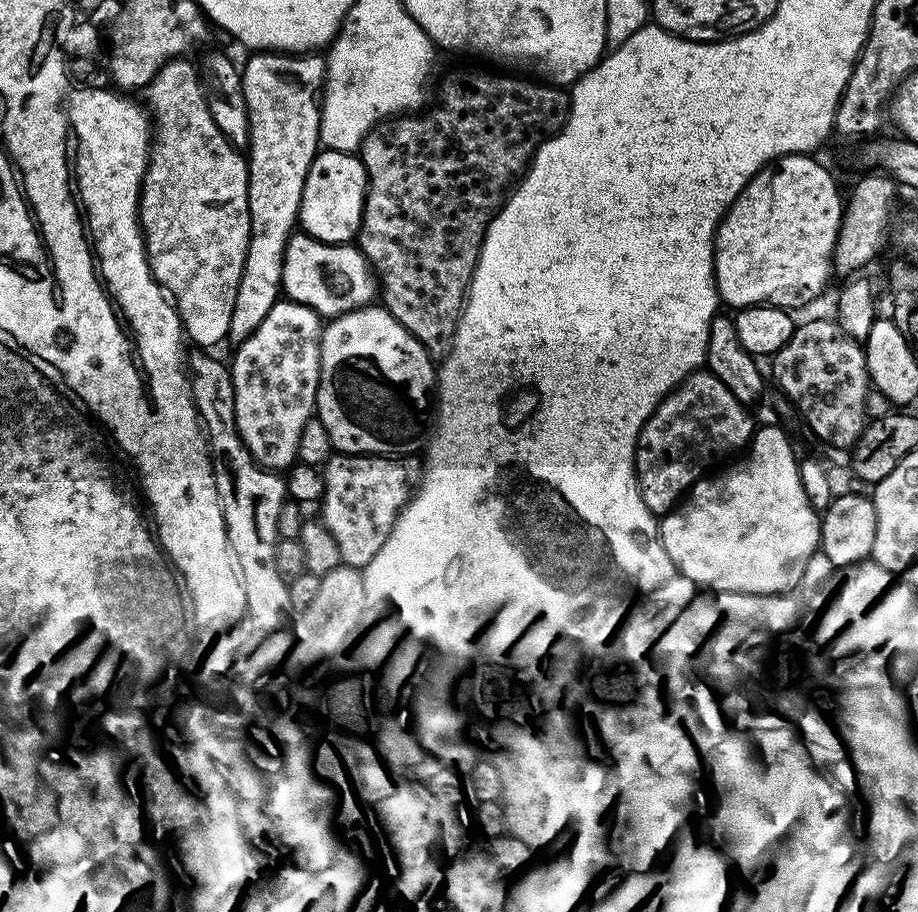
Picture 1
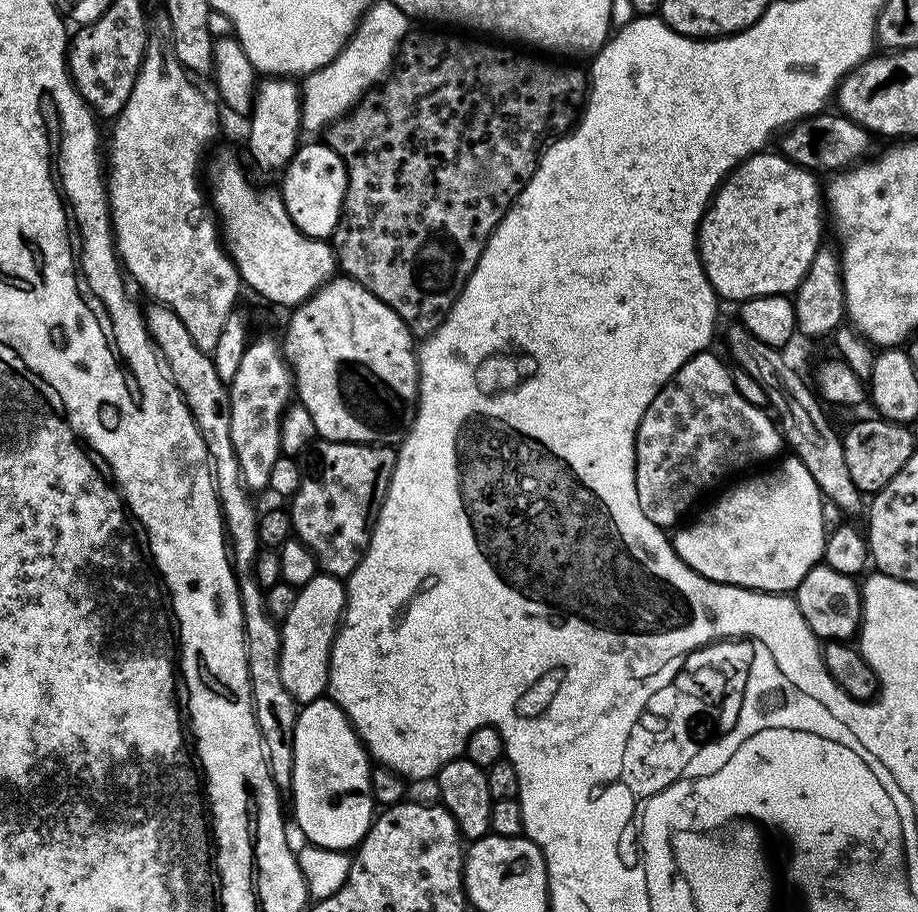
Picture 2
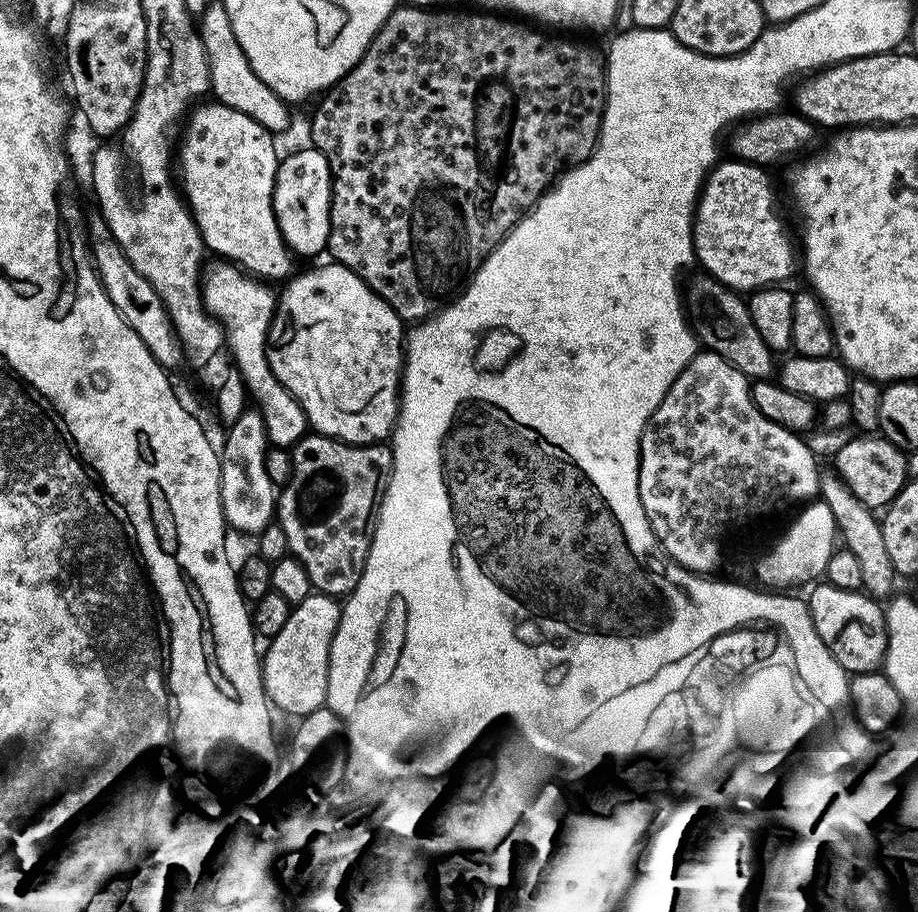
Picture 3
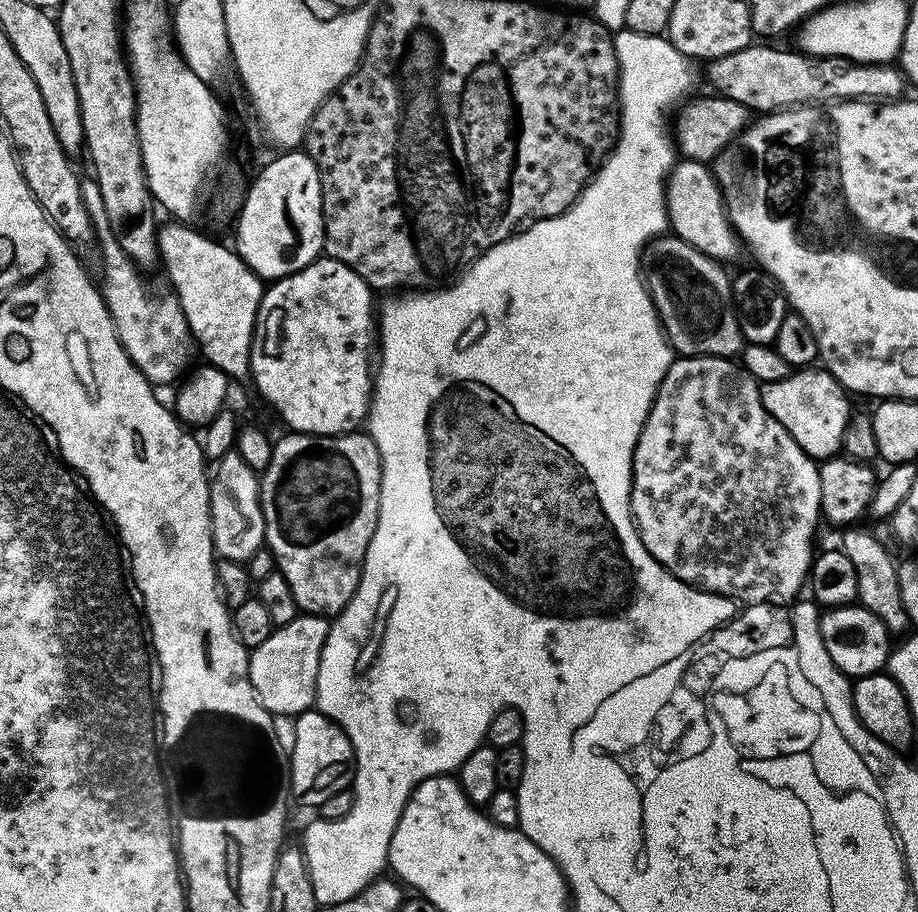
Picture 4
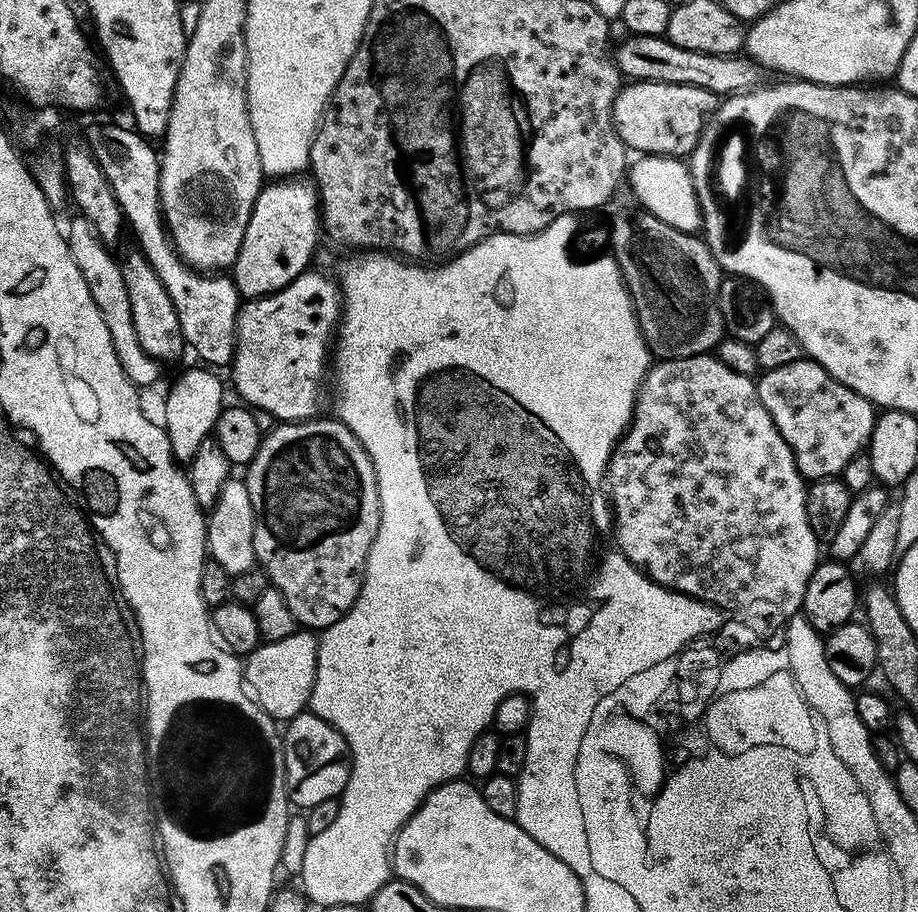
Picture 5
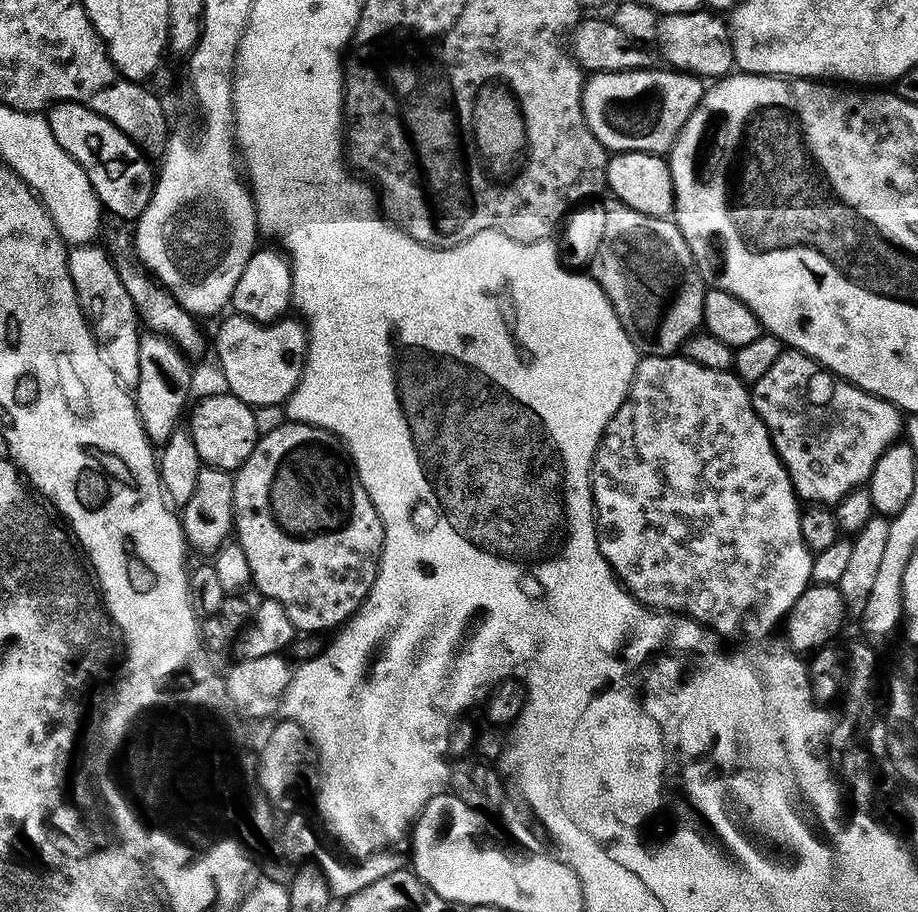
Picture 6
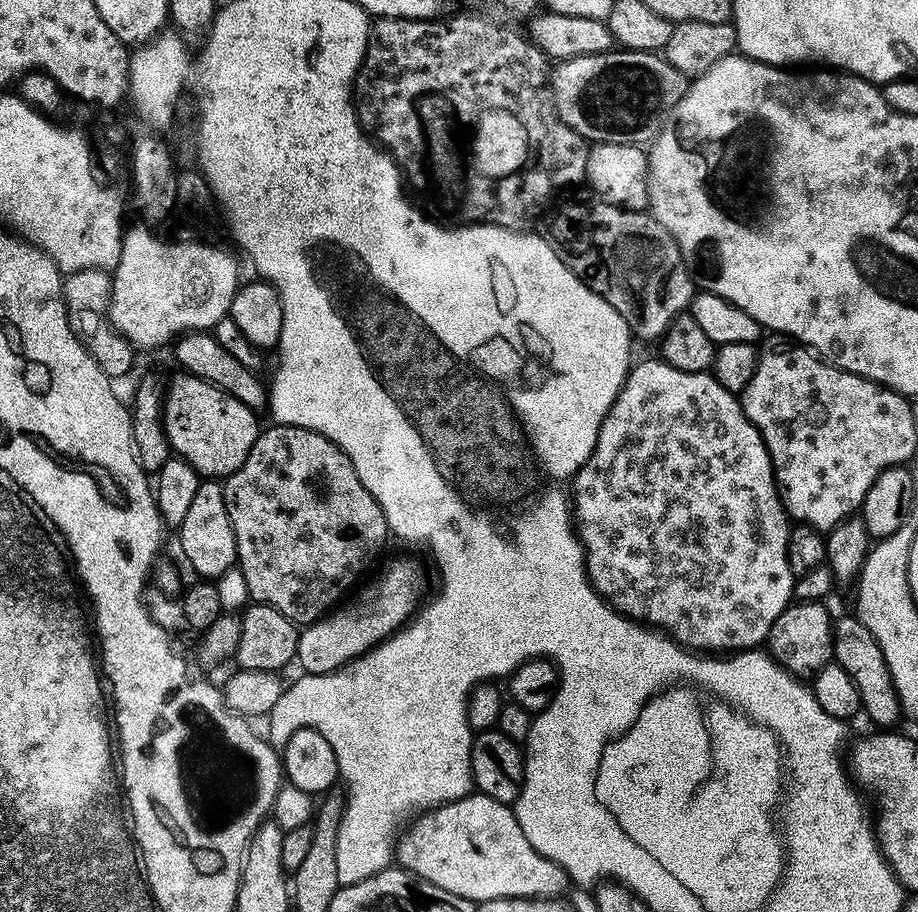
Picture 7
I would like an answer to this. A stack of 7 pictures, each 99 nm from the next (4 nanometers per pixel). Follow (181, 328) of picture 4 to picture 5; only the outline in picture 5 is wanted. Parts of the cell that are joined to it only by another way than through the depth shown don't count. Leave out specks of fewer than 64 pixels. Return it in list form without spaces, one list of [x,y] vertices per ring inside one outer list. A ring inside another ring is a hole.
[[[77,215],[76,221],[66,228],[66,239],[68,249],[74,258],[74,266],[78,266],[79,272],[84,279],[84,287],[90,290],[90,298],[98,306],[103,314],[104,320],[108,323],[108,333],[114,342],[114,350],[126,378],[135,387],[152,385],[160,376],[161,361],[155,360],[150,354],[142,350],[138,342],[138,334],[134,334],[134,322],[130,310],[130,294],[126,294],[126,282],[122,278],[122,270],[117,258],[111,256],[109,245],[104,244],[98,238],[94,226],[85,216]]]

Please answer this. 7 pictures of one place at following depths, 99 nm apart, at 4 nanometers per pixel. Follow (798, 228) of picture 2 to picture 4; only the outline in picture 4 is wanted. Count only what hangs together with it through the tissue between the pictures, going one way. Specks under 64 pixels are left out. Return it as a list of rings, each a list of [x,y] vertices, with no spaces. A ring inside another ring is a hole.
[[[681,159],[668,173],[666,181],[668,222],[671,231],[680,239],[707,254],[711,260],[729,262],[742,249],[742,241],[728,220],[724,195],[716,183],[711,167],[698,160]]]

